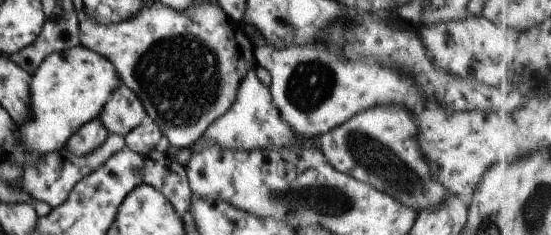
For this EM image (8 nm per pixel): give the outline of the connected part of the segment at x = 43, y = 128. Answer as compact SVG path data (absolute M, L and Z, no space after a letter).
M81 44L51 53L31 77L30 115L17 127L22 147L32 153L61 150L82 125L99 117L112 93L122 84L112 61Z

